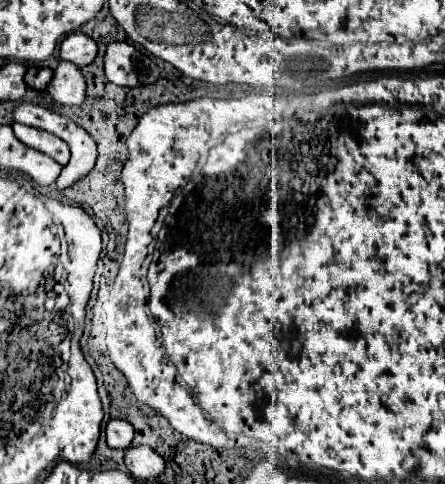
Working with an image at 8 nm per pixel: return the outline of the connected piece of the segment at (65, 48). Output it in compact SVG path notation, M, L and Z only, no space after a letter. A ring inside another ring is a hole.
M70 33L60 45L60 57L74 63L76 67L90 65L98 53L96 43L84 33Z

